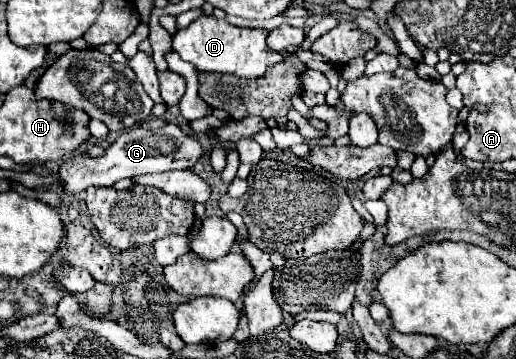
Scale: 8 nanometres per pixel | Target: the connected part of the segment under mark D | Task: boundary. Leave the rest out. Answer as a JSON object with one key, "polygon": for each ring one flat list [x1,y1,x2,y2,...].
{"polygon":[[202,16,194,20,188,28,176,30,172,36,172,48,180,54,182,60,194,64,204,72,228,72,238,78,258,78,272,64,284,62,285,57,268,48,266,44,268,30,264,28,238,28,226,20,216,20,214,16]]}

